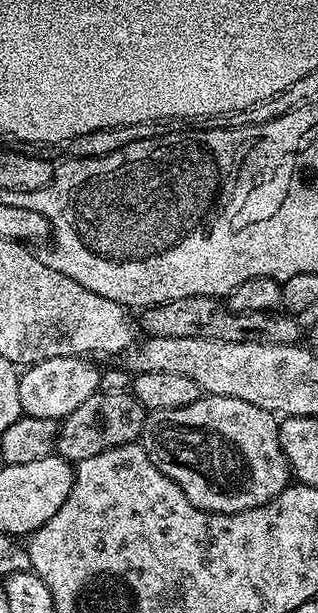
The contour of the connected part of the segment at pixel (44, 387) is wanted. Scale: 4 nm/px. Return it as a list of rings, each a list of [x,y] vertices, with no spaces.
[[[60,356],[59,358],[45,359],[43,362],[30,365],[18,377],[19,402],[24,415],[35,418],[51,418],[55,421],[65,419],[72,410],[77,410],[95,391],[100,389],[101,372],[88,359],[76,356]]]

